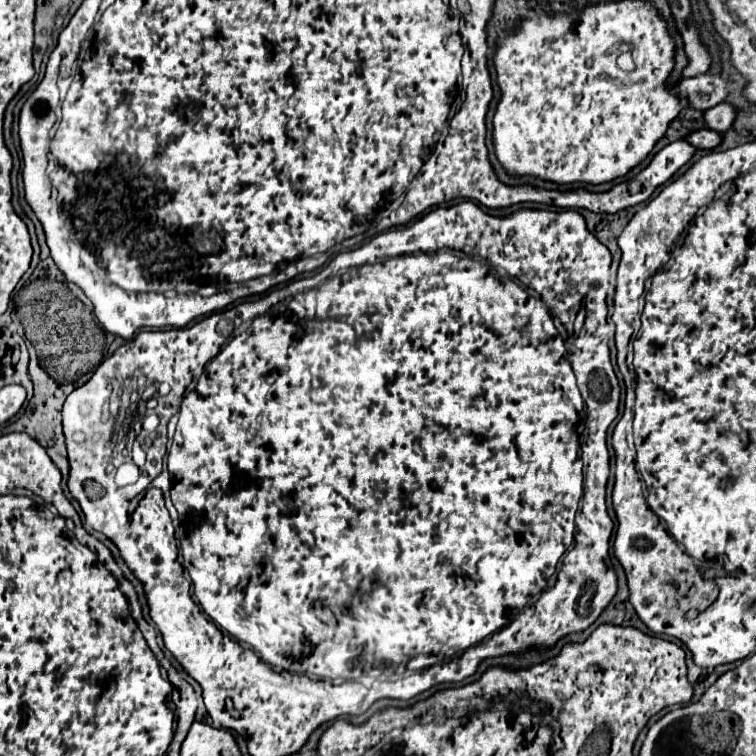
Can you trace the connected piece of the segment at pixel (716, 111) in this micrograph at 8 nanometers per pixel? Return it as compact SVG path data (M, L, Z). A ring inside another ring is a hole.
M718 103L716 107L710 107L704 113L704 127L716 133L726 131L726 127L730 127L732 121L734 121L734 107L728 103Z

